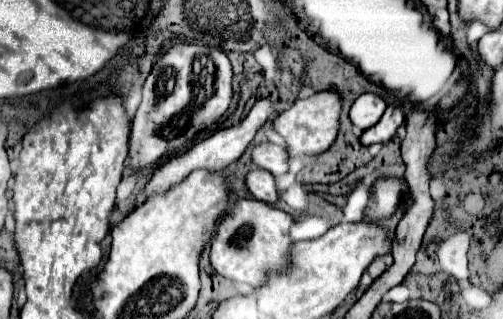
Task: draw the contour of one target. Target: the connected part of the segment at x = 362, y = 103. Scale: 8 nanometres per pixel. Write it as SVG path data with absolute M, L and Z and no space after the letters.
M371 92L361 94L351 106L351 122L359 130L367 130L379 122L385 108L387 108L387 104L379 94L371 94Z

